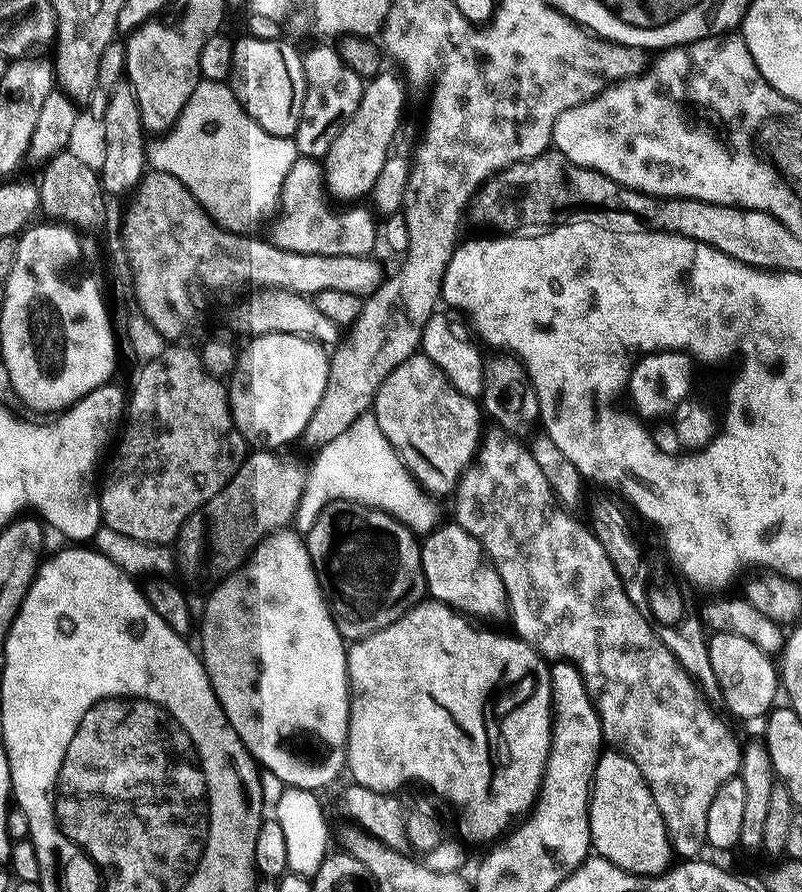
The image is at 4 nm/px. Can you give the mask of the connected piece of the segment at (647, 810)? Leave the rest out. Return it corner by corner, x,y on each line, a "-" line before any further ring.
608,750
601,755
592,779
592,801
588,803
588,825
595,855
606,858
622,870
633,872
635,876
657,875
669,867
668,859
673,859
672,846
668,843
668,831
662,814
654,802
652,791
642,778
638,766
634,766
631,758
622,752

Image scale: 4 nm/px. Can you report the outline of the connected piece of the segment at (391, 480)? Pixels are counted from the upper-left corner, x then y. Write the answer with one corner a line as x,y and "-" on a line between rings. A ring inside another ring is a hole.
375,415
358,417
350,430
338,434
334,442
323,445
317,452
320,453
307,471
308,481
294,517
295,531
308,533
318,514
322,514
332,500
353,500
367,508
389,512
417,534
427,534
441,523
440,508
436,505
439,503
406,470
394,446
390,446
386,434
382,434

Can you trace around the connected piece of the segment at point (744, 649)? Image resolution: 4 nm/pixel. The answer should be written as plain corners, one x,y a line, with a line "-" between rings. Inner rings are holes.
712,632
708,637
708,649
710,666
714,666
718,678
722,704
744,720
767,717
777,703
776,692
778,696
778,668
773,657
750,638
742,638
742,634
733,632

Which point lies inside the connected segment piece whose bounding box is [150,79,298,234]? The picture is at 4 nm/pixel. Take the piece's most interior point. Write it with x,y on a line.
236,171

